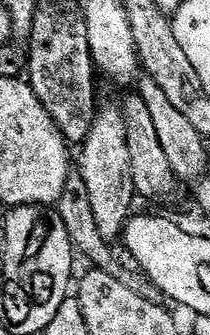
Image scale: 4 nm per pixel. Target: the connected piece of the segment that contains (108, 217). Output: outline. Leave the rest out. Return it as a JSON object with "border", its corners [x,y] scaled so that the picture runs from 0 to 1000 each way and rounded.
{"border":[[[452,367],[405,430],[386,433],[390,469],[367,469],[362,490],[395,525],[400,552],[419,561],[424,600],[438,609],[438,636],[452,639],[457,669],[476,699],[514,722],[586,701],[605,660],[629,645],[619,618],[648,600],[638,546],[619,516],[619,475],[600,433],[600,388],[576,367]]]}

